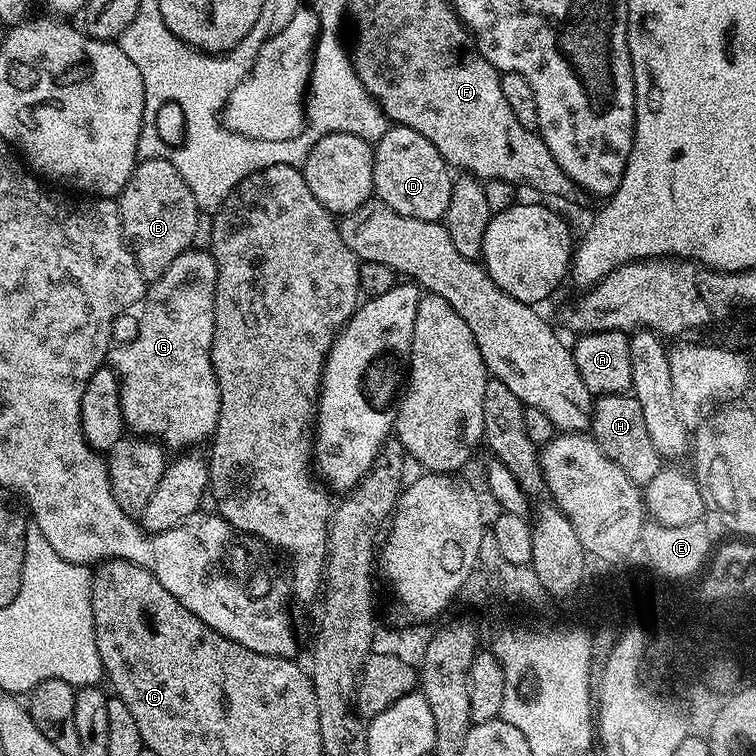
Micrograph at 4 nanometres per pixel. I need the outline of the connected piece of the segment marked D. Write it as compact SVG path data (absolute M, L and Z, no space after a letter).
M393 123L386 130L386 134L382 134L382 138L375 141L372 161L375 199L386 202L390 210L406 218L443 221L446 206L450 206L454 176L450 165L442 158L442 154L438 154L430 138L422 138L422 134L418 134L418 130L410 126Z

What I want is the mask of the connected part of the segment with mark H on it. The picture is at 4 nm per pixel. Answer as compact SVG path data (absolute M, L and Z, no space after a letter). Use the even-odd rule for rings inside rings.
M631 394L622 396L601 396L592 405L591 435L600 448L611 460L638 486L643 486L658 474L662 467L662 457L654 450L654 442L646 431L646 421L642 415L642 406L638 406L638 398Z

